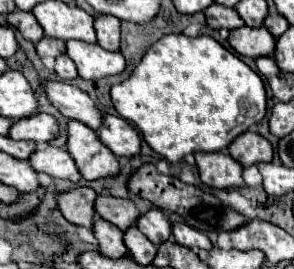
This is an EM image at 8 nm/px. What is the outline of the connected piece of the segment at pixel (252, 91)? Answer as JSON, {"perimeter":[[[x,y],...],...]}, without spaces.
{"perimeter":[[[163,35],[157,45],[149,47],[133,73],[111,87],[111,101],[117,113],[143,133],[155,153],[169,163],[179,163],[195,151],[225,151],[237,135],[259,123],[265,115],[265,85],[255,71],[209,35]]]}

